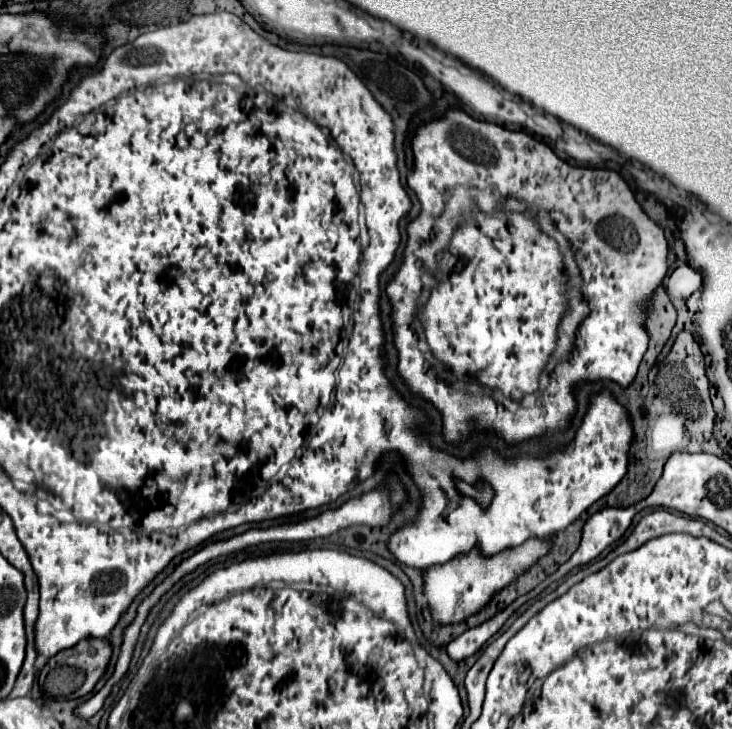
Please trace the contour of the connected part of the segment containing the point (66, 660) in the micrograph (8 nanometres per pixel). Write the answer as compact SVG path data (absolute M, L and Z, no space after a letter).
M85 638L81 640L75 648L63 650L59 652L51 662L57 664L67 664L67 666L79 666L87 672L87 680L85 684L79 688L79 698L89 694L95 684L99 682L99 678L105 674L107 664L111 660L111 642L107 638Z

